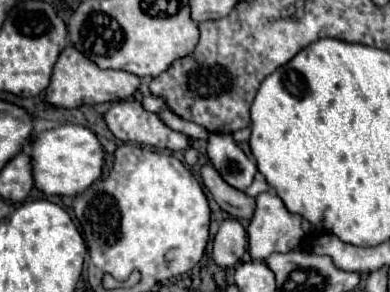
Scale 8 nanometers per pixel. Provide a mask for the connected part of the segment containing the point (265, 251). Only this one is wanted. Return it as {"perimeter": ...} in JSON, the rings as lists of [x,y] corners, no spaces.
{"perimeter":[[[275,193],[257,195],[257,211],[253,213],[247,235],[249,235],[249,255],[257,261],[265,261],[273,251],[277,253],[295,251],[301,247],[305,237],[301,229],[301,217],[287,211],[287,207],[281,203],[281,199]]]}

